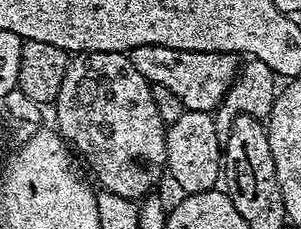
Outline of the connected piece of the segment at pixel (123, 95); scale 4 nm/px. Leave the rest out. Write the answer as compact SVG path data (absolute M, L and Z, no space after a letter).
M81 51L68 60L66 77L62 77L62 89L54 104L56 110L55 130L78 152L79 158L92 166L96 179L103 190L118 193L140 201L157 190L156 182L167 168L166 125L158 117L158 105L154 105L152 84L130 65L123 51Z

